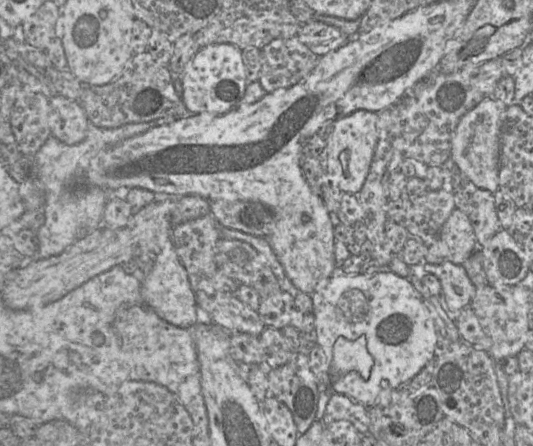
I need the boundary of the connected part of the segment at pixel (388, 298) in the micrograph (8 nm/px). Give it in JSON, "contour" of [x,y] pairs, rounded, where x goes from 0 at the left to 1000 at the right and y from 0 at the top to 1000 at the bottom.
{"contour":[[[632,603],[583,668],[595,774],[610,794],[623,881],[649,886],[696,915],[715,879],[717,854],[749,872],[812,803],[820,774],[812,717],[765,623],[732,605],[647,617]]]}

